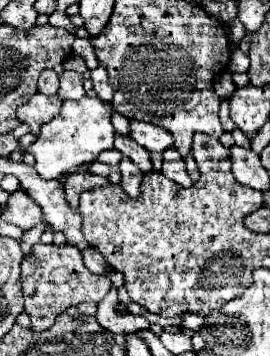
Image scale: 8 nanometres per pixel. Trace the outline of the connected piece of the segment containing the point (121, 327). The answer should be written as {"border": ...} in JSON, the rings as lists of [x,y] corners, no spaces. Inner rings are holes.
{"border":[[[113,288],[103,300],[101,306],[97,306],[97,324],[103,330],[109,332],[137,332],[137,330],[147,330],[147,318],[145,316],[133,316],[133,314],[115,314],[117,306],[117,290]]]}

